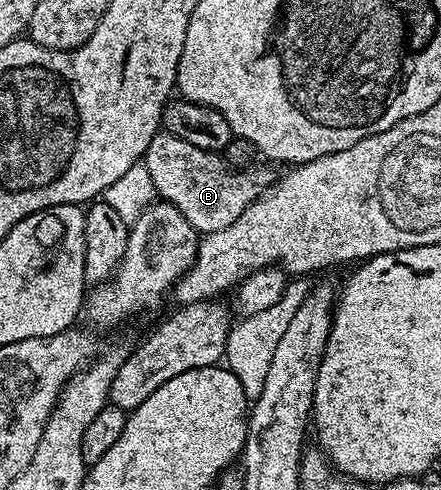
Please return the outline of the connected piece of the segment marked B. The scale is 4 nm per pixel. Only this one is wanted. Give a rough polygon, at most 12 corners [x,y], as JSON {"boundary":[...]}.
{"boundary":[[158,131],[153,191],[198,234],[227,230],[267,181]]}

